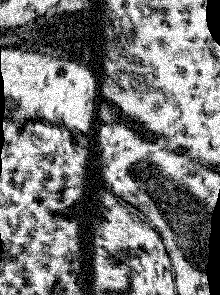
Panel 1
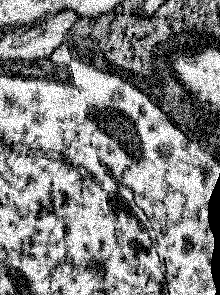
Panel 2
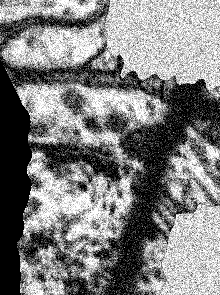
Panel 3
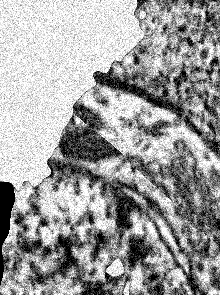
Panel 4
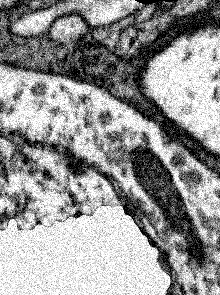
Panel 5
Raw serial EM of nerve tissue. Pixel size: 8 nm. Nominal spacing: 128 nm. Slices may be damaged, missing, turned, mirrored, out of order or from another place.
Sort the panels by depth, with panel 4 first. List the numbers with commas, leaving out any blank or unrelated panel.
4, 3, 2, 5, 1

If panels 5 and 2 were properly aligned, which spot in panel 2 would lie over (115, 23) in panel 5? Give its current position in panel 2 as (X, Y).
(110, 4)

